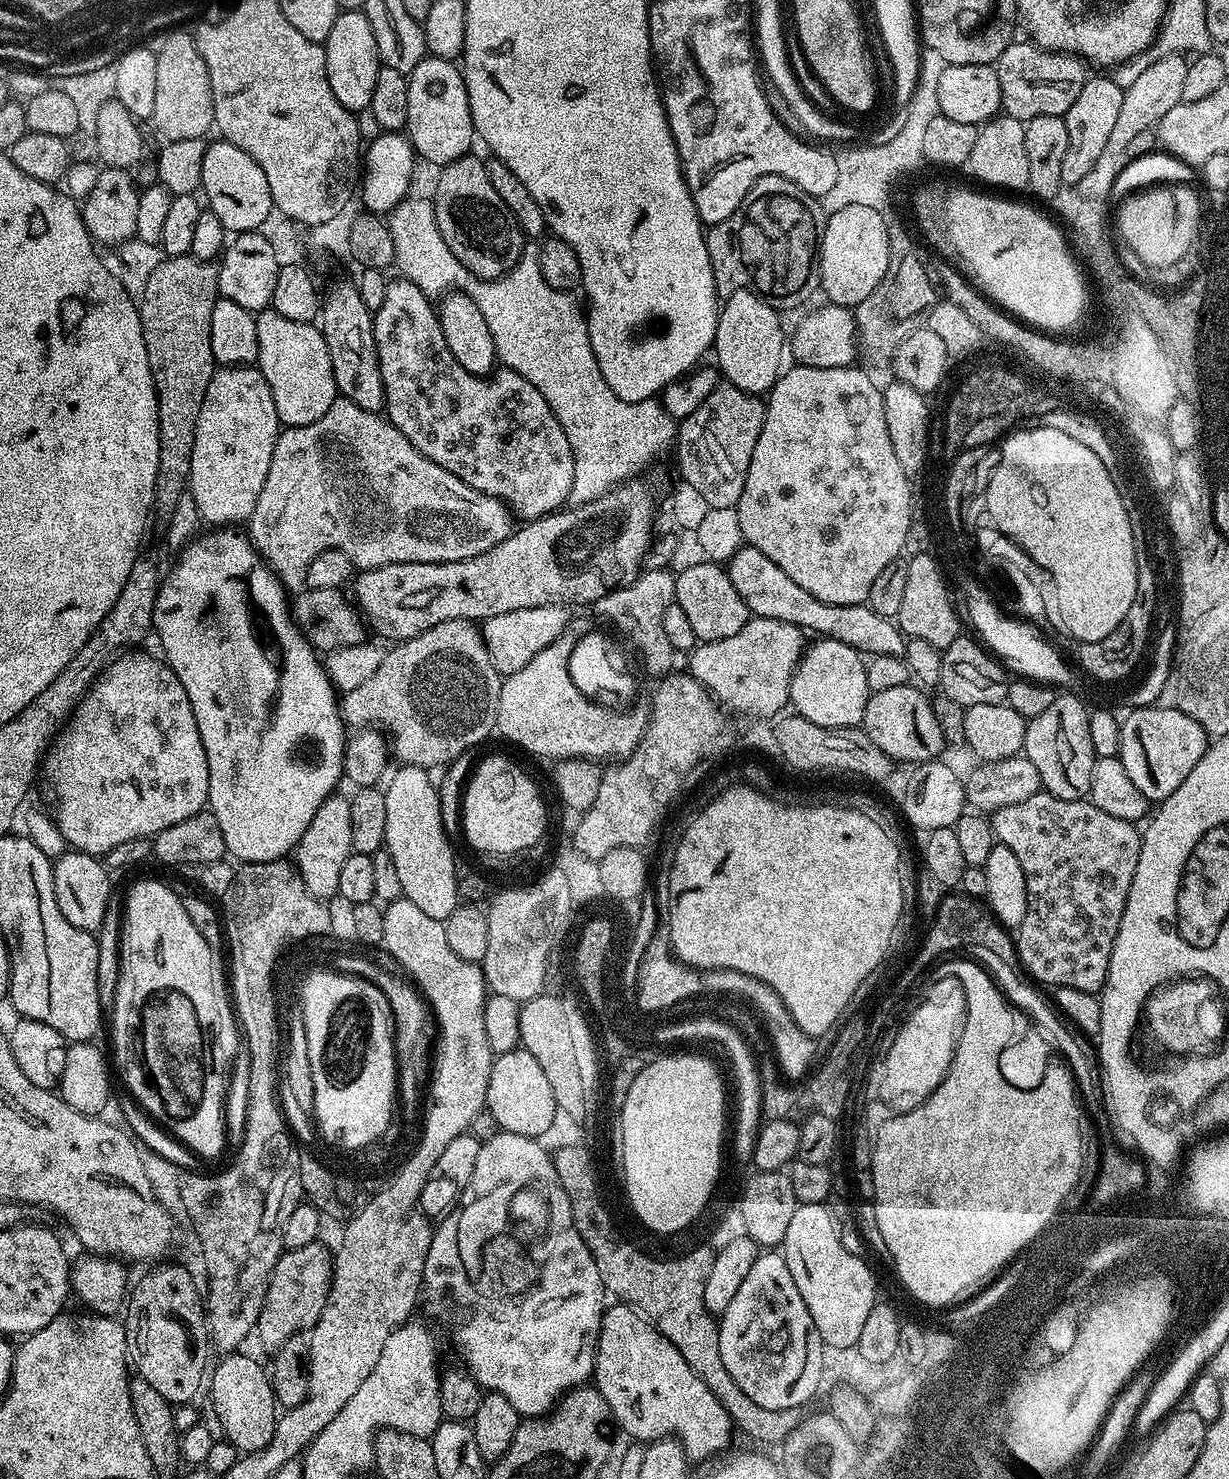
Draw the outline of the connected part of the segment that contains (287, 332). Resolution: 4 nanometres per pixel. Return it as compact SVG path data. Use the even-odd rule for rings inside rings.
M270 306L264 311L255 313L258 330L258 358L256 364L260 373L266 378L266 386L270 386L270 394L274 394L274 410L278 410L281 425L293 428L306 426L310 422L318 422L326 410L338 399L334 382L334 366L330 362L330 350L326 346L326 338L315 323L290 322L290 318L282 318Z

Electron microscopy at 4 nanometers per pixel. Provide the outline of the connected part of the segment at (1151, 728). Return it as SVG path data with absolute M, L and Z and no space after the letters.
M1171 706L1158 707L1133 708L1123 717L1120 726L1120 761L1122 766L1126 766L1126 774L1130 774L1130 782L1134 782L1134 786L1146 794L1149 802L1159 802L1174 794L1174 790L1186 782L1186 774L1198 766L1210 743L1208 733L1202 730L1202 726L1198 726L1198 722L1194 722L1194 718L1190 718L1190 714L1182 714L1182 710Z

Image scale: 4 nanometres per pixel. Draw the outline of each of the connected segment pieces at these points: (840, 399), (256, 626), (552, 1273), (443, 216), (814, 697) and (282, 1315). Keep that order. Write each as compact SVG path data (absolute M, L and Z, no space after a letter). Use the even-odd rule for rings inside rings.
M796 364L792 369L781 371L780 377L772 385L766 396L762 434L758 434L758 442L754 446L754 454L750 458L750 470L746 474L746 486L742 486L742 498L736 504L738 522L742 526L745 541L751 547L762 550L770 562L775 562L788 577L794 578L806 594L814 594L822 602L831 604L863 604L870 594L870 586L886 566L897 563L904 552L907 532L910 530L912 481L909 473L902 470L898 457L894 454L894 446L890 446L890 432L886 430L884 414L884 393L857 366L846 368L815 368L805 364Z
M220 526L206 532L197 535L186 547L179 549L177 556L180 557L177 558L172 573L169 576L167 573L163 577L160 593L154 602L152 626L154 636L160 639L160 648L164 651L163 659L178 678L178 682L182 682L198 722L199 734L210 766L207 807L222 826L222 838L226 838L228 847L227 855L237 856L244 864L270 862L287 857L295 849L303 832L312 827L312 821L317 819L318 806L322 806L322 802L326 802L326 798L337 791L336 783L339 780L341 782L345 775L346 725L341 705L338 703L338 692L332 679L328 677L328 669L322 663L316 649L300 631L300 625L296 623L293 609L290 607L289 593L275 572L265 563L264 557L256 551L256 545L243 531L232 526Z
M518 1180L510 1182L510 1184L504 1184L500 1188L496 1188L488 1198L482 1198L476 1206L468 1208L470 1206L470 1198L461 1196L458 1201L458 1206L453 1208L448 1215L439 1221L435 1225L432 1233L432 1241L430 1242L430 1250L426 1254L424 1259L424 1279L422 1281L422 1300L428 1303L428 1312L432 1316L437 1316L442 1323L448 1324L448 1332L452 1335L452 1344L456 1347L456 1352L461 1356L463 1367L469 1372L480 1385L481 1389L497 1392L502 1394L503 1397L510 1402L511 1406L514 1406L514 1410L521 1418L539 1418L541 1416L547 1416L556 1406L556 1401L564 1395L565 1392L570 1392L574 1388L581 1387L585 1383L584 1380L593 1375L596 1367L596 1339L600 1337L600 1317L604 1315L606 1307L606 1289L602 1278L598 1274L598 1266L594 1266L594 1258L590 1254L590 1250L587 1246L576 1246L576 1252L538 1252L540 1256L534 1260L532 1264L532 1270L486 1270L486 1254L488 1252L480 1252L480 1246L486 1238L490 1238L494 1232L498 1232L504 1224L504 1214L506 1214L506 1204L516 1188ZM458 1218L462 1218L460 1222L460 1248L464 1254L464 1260L466 1260L466 1266L468 1270L450 1270L450 1260L448 1256L444 1256L444 1252L456 1252L456 1246L454 1246L454 1226L458 1226Z
M469 154L443 165L439 172L436 196L431 197L431 202L438 230L446 246L450 246L450 254L480 280L505 276L525 255L526 237L510 210L506 210L506 202L502 202L494 186L490 186L487 163L480 161L476 154Z
M816 638L805 647L799 664L792 672L792 681L788 686L788 698L795 715L806 718L818 726L827 728L855 728L863 725L864 711L870 695L866 686L866 660L859 652L855 652L846 642L838 642L827 638Z
M324 1242L290 1248L281 1255L272 1271L264 1305L254 1329L255 1335L260 1335L261 1342L268 1350L279 1348L282 1342L286 1342L286 1338L311 1329L316 1323L328 1300L328 1288L332 1284L333 1271L334 1256L330 1248L328 1252Z

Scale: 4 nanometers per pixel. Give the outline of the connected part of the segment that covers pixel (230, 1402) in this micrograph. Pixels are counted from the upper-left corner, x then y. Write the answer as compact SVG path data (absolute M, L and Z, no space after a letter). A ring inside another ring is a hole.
M237 1350L221 1355L216 1369L215 1364L211 1369L206 1392L208 1388L208 1396L212 1399L212 1412L224 1431L221 1432L223 1439L229 1440L237 1450L255 1452L265 1448L274 1434L278 1405L265 1365L263 1368L254 1357L243 1356L242 1353L243 1351Z

